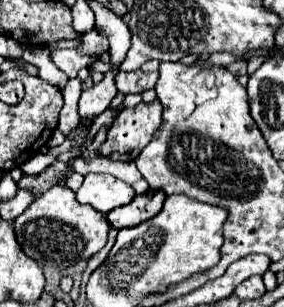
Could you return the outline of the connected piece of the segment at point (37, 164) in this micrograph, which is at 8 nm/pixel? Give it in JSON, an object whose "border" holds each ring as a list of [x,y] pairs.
{"border":[[[66,138],[63,144],[56,147],[50,147],[47,154],[37,152],[35,156],[31,156],[31,158],[26,160],[19,168],[23,173],[28,175],[39,174],[50,166],[61,153],[71,150],[73,145],[73,141]]]}

